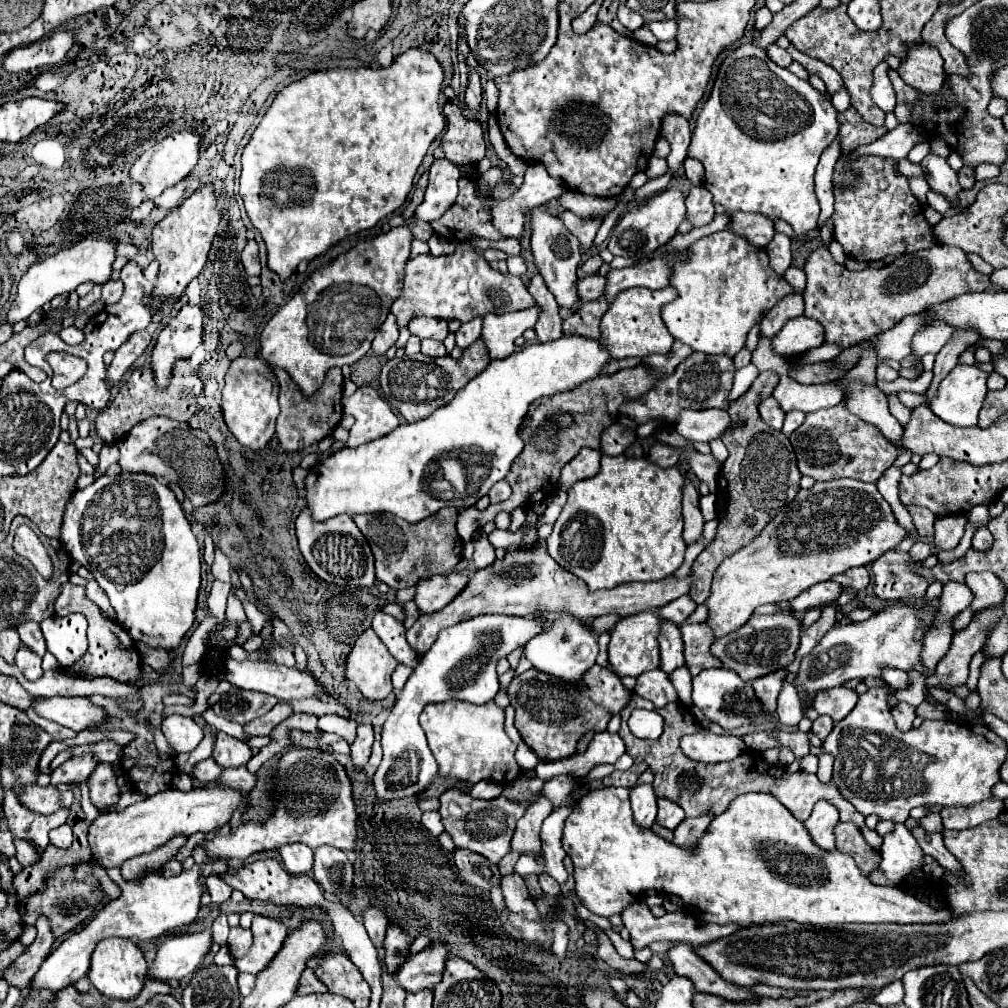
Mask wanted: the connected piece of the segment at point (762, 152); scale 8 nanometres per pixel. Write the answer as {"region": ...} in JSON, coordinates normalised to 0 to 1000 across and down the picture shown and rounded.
{"region":[[[739,43],[725,51],[709,78],[705,96],[697,104],[691,126],[686,134],[682,154],[693,158],[699,166],[697,186],[705,189],[707,201],[715,201],[723,211],[745,209],[755,211],[765,219],[779,219],[791,233],[811,225],[813,201],[807,188],[807,174],[814,152],[832,132],[830,108],[820,94],[811,92],[803,80],[795,80],[783,68],[777,68],[761,57],[749,43]]]}

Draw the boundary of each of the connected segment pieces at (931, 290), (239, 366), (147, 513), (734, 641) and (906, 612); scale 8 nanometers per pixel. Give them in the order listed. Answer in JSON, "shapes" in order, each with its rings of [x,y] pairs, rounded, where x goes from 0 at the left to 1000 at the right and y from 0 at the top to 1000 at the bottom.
{"shapes":[[[[926,243],[924,247],[918,247],[918,249],[894,253],[888,259],[880,261],[876,267],[858,267],[850,271],[844,271],[838,263],[828,261],[822,249],[818,245],[813,245],[801,257],[799,271],[801,271],[801,285],[797,289],[799,313],[805,316],[811,316],[816,322],[820,340],[828,340],[834,344],[846,344],[850,340],[856,340],[858,336],[864,336],[876,328],[886,326],[900,313],[912,313],[914,309],[930,301],[947,297],[955,291],[979,289],[979,285],[983,283],[983,277],[979,273],[967,269],[963,259],[959,257],[959,251],[945,243]]],[[[235,354],[229,358],[229,364],[223,372],[219,408],[227,428],[235,434],[235,438],[251,447],[259,447],[273,434],[273,416],[277,412],[277,398],[271,392],[271,374],[263,358],[255,354]]],[[[120,469],[116,473],[100,471],[88,483],[74,487],[68,495],[59,535],[70,555],[78,557],[92,568],[98,582],[106,588],[118,620],[134,638],[164,646],[178,642],[180,634],[193,618],[199,551],[189,521],[166,481],[142,469]]],[[[771,606],[767,610],[745,612],[743,618],[739,618],[735,624],[709,636],[705,640],[705,648],[711,654],[715,654],[721,664],[727,664],[737,676],[743,678],[751,672],[769,668],[787,658],[789,648],[793,644],[793,634],[795,634],[795,616],[785,606],[779,608]]],[[[888,598],[864,612],[862,616],[826,622],[793,658],[793,666],[789,668],[789,682],[795,695],[807,697],[811,686],[832,682],[842,674],[872,672],[876,660],[896,666],[902,666],[906,660],[914,660],[914,638],[908,638],[908,628],[916,616],[920,618],[918,628],[924,624],[924,610],[926,608],[922,604]]]]}

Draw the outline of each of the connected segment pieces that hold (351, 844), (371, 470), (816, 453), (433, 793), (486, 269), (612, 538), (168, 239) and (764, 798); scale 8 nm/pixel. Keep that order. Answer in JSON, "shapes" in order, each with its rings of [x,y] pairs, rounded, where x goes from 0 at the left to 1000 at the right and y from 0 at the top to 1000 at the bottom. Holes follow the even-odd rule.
{"shapes":[[[[289,743],[279,751],[275,757],[275,767],[273,767],[273,785],[271,785],[271,795],[273,795],[273,807],[263,814],[263,816],[245,816],[237,818],[229,826],[217,826],[211,834],[203,836],[205,848],[221,848],[221,852],[245,852],[247,848],[255,844],[265,844],[265,842],[277,842],[283,836],[303,836],[309,842],[314,842],[318,838],[328,838],[334,842],[350,844],[352,842],[352,832],[354,832],[354,807],[352,807],[352,797],[348,791],[348,775],[342,767],[342,761],[332,755],[330,749],[313,745],[313,743]]],[[[557,334],[547,340],[525,340],[517,348],[499,358],[487,358],[479,370],[469,374],[447,400],[432,406],[426,414],[414,420],[398,420],[386,432],[358,441],[354,445],[338,445],[320,455],[309,465],[305,479],[305,503],[309,503],[314,517],[332,513],[336,509],[390,509],[406,519],[416,519],[424,511],[432,511],[439,503],[469,503],[485,483],[499,475],[519,445],[515,434],[515,422],[527,402],[527,398],[559,388],[570,386],[570,382],[582,376],[594,374],[600,360],[606,354],[596,346],[594,338]]],[[[836,400],[801,410],[799,420],[783,434],[791,451],[791,461],[795,471],[803,471],[809,477],[824,477],[832,473],[844,473],[852,477],[870,477],[880,463],[892,451],[870,424],[854,420],[848,412],[840,410]]],[[[455,693],[426,697],[418,707],[418,721],[424,729],[426,743],[434,753],[436,765],[432,775],[414,789],[414,795],[422,791],[438,791],[443,783],[453,783],[453,777],[469,781],[477,773],[489,773],[505,779],[517,769],[517,761],[511,755],[513,739],[501,727],[501,705],[493,701],[491,695],[479,699]]],[[[455,241],[447,253],[416,253],[404,259],[400,289],[388,303],[388,311],[392,311],[396,324],[404,324],[410,314],[432,314],[441,318],[453,316],[461,320],[469,314],[481,314],[483,311],[497,313],[517,309],[521,303],[529,303],[529,295],[517,275],[499,273],[497,269],[487,267],[481,255],[465,241]]],[[[598,451],[596,453],[596,465],[594,465],[594,469],[590,473],[580,475],[580,477],[574,477],[574,479],[570,479],[570,483],[566,483],[564,493],[563,493],[563,499],[561,499],[555,515],[551,517],[549,529],[541,535],[545,551],[557,563],[561,563],[568,570],[572,570],[574,574],[578,574],[580,578],[584,578],[584,584],[586,586],[592,586],[592,584],[608,584],[612,580],[626,578],[626,576],[650,576],[650,574],[658,574],[658,572],[666,570],[668,566],[672,566],[676,563],[678,551],[680,551],[680,537],[676,533],[676,529],[678,529],[678,513],[676,513],[676,483],[678,483],[678,479],[680,479],[680,473],[674,469],[672,463],[658,465],[652,459],[644,457],[642,453],[626,455],[626,453],[620,453],[620,451],[614,451],[614,453],[600,453]]],[[[209,182],[199,184],[189,195],[182,199],[178,207],[168,211],[158,223],[152,227],[152,251],[158,259],[158,275],[154,285],[154,301],[172,301],[178,297],[180,289],[188,283],[191,275],[201,267],[211,237],[215,233],[215,225],[219,221],[219,209],[215,207],[215,195]]],[[[596,781],[596,783],[588,783],[584,785],[582,789],[578,789],[574,793],[574,797],[568,801],[564,813],[561,814],[561,822],[559,822],[559,842],[563,844],[563,848],[566,848],[568,852],[568,858],[570,858],[570,864],[568,864],[568,870],[570,870],[570,888],[572,892],[576,894],[576,898],[580,898],[586,906],[590,908],[596,908],[596,910],[606,910],[610,906],[616,906],[622,898],[626,898],[628,894],[636,892],[636,888],[640,888],[642,882],[650,882],[654,884],[656,888],[672,888],[678,892],[678,898],[684,900],[684,902],[691,902],[691,904],[686,904],[693,914],[697,916],[711,916],[711,918],[721,918],[721,916],[731,916],[735,920],[743,920],[743,918],[757,918],[757,916],[773,916],[773,914],[779,914],[779,912],[785,912],[785,914],[793,914],[793,916],[938,916],[939,912],[943,912],[943,904],[941,902],[936,902],[936,904],[928,904],[924,902],[922,898],[914,896],[910,890],[902,888],[900,884],[892,882],[892,880],[876,880],[876,878],[868,878],[864,876],[862,872],[858,872],[854,868],[854,864],[850,862],[848,854],[844,852],[844,848],[834,848],[834,844],[813,844],[807,836],[805,836],[805,830],[801,828],[801,822],[797,820],[797,816],[793,813],[789,813],[783,803],[773,797],[767,789],[763,787],[741,787],[741,789],[733,789],[725,795],[723,803],[719,803],[715,809],[711,809],[707,814],[705,814],[705,820],[701,822],[701,828],[697,828],[697,832],[693,834],[693,840],[691,840],[691,846],[684,844],[684,842],[676,842],[676,840],[670,840],[668,836],[652,830],[648,824],[638,824],[632,816],[628,816],[628,809],[626,809],[626,797],[624,797],[624,785],[618,783],[618,781]],[[763,838],[769,838],[773,842],[773,846],[781,846],[781,848],[801,848],[801,852],[805,852],[810,859],[813,862],[813,867],[809,870],[807,878],[793,879],[779,874],[779,872],[773,872],[771,864],[765,862],[763,858],[763,850],[761,850],[761,840]]]]}

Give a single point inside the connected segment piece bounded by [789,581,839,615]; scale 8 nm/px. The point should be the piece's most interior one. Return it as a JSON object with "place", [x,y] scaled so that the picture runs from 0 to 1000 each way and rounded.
{"place":[821,585]}

